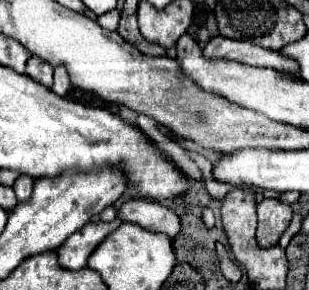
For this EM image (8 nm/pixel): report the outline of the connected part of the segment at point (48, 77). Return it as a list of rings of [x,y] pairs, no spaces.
[[[29,59],[27,75],[33,81],[41,83],[43,87],[49,87],[51,89],[51,85],[53,85],[53,67],[47,67],[47,63],[41,61],[41,59]]]

